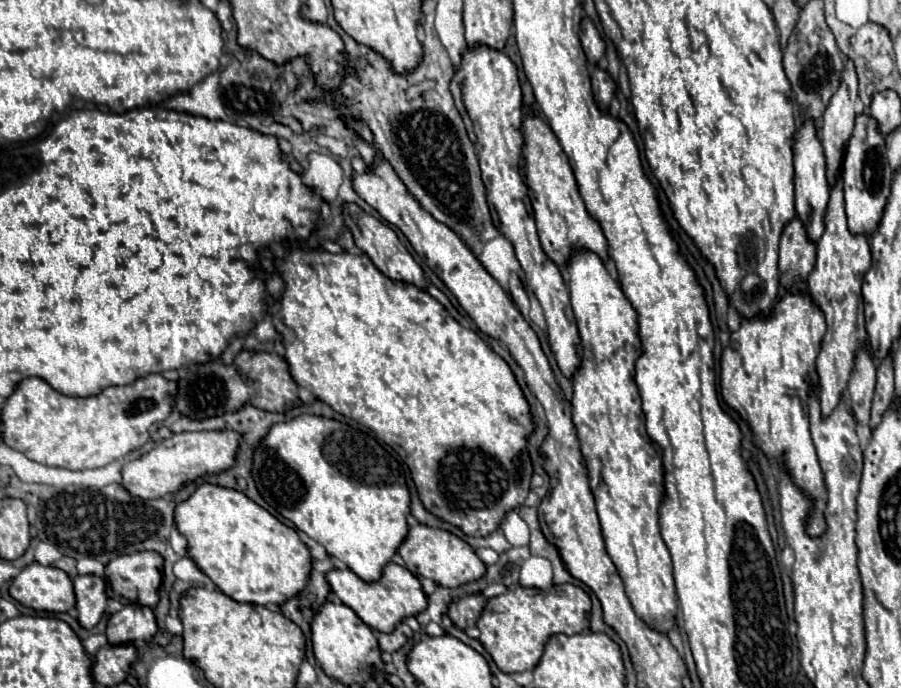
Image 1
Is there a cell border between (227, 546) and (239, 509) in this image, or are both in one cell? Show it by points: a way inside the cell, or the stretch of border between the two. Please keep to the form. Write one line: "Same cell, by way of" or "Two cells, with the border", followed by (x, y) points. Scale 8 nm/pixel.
Same cell, by way of (229, 551), (237, 534)

